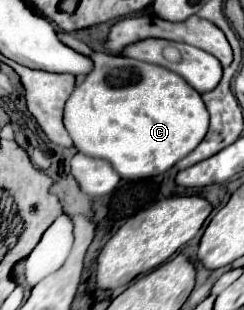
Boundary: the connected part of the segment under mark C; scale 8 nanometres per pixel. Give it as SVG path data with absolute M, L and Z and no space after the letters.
M94 52L94 70L74 88L64 108L64 126L78 152L108 160L120 178L150 178L170 170L178 160L188 156L208 132L208 110L202 96L176 72L126 56Z

